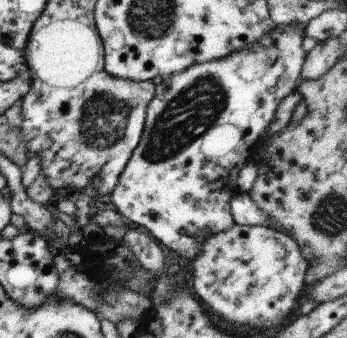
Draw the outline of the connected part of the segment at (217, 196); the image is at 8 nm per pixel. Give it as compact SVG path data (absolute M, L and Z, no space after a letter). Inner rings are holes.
M287 24L275 28L249 48L219 60L195 64L156 85L155 96L147 107L141 140L108 201L130 226L147 231L166 250L178 254L188 263L201 252L202 242L197 236L203 230L211 230L213 235L233 226L230 200L239 192L237 176L260 150L279 102L297 88L306 58L301 47L303 38L301 24Z

